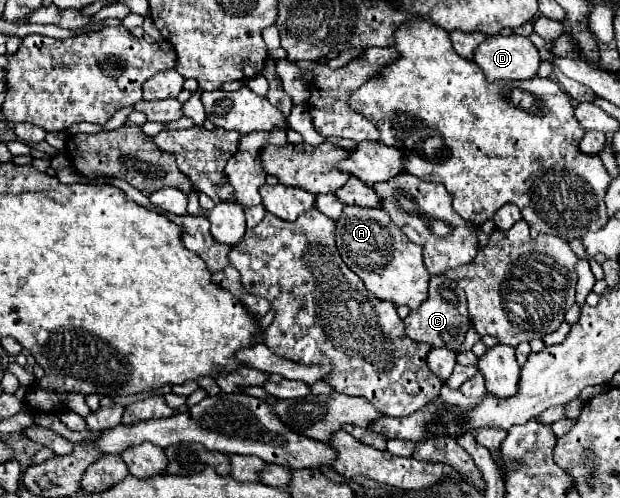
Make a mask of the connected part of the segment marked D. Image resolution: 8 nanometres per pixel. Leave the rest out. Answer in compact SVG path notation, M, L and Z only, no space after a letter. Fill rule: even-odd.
M511 34L507 38L505 36L487 36L487 40L477 46L473 60L481 66L487 80L529 80L529 78L537 76L539 64L541 64L537 46L529 38L517 36L517 34Z

